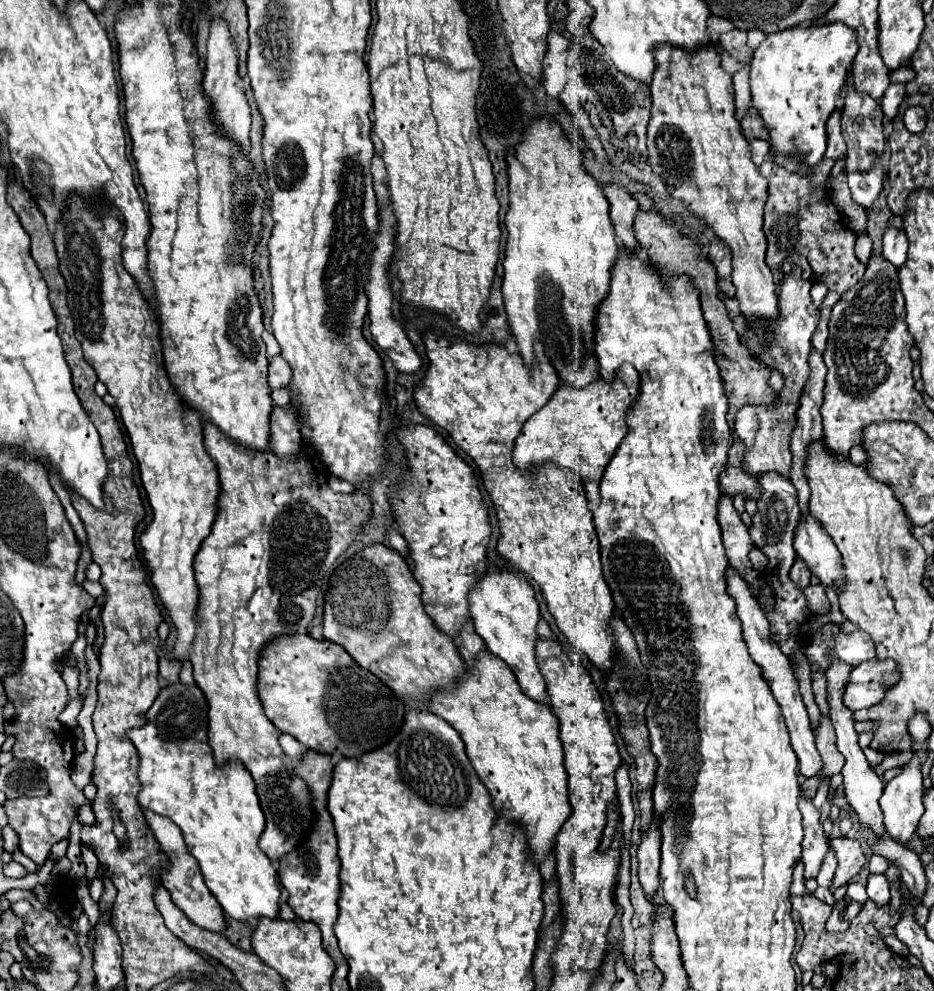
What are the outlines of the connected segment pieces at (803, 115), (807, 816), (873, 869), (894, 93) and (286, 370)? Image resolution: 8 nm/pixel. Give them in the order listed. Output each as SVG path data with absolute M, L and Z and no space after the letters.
M840 21L808 27L796 25L766 35L766 39L758 45L752 57L752 71L750 71L752 103L756 105L756 109L760 109L758 113L764 119L770 131L770 141L778 153L794 155L806 165L816 165L824 157L826 121L830 113L836 109L836 99L840 97L842 87L846 85L856 53L858 53L856 31Z
M800 799L800 813L804 821L804 841L802 841L802 861L806 865L804 877L816 879L824 857L828 853L828 839L824 837L822 825L820 825L820 811L812 805L812 801Z
M873 854L870 858L868 867L871 873L883 874L888 868L888 861L879 855Z
M892 83L888 87L888 91L884 93L882 97L882 113L888 121L892 121L892 115L898 111L898 105L902 103L906 95L906 89L904 89L904 83Z
M274 355L274 357L270 359L270 369L268 369L270 387L272 387L272 389L288 387L290 379L292 379L292 369L290 369L290 365L284 361L282 355Z

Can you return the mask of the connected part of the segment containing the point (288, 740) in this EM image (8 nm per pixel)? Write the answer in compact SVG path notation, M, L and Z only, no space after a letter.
M280 733L280 737L278 737L278 741L280 741L280 745L282 745L282 749L284 749L284 753L290 757L290 759L294 759L294 761L300 761L302 759L302 753L306 751L292 735L286 735L286 733Z

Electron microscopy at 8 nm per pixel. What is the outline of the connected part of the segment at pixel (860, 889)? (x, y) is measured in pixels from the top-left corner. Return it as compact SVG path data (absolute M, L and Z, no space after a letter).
M848 883L846 895L848 895L848 899L856 899L856 901L860 901L860 903L864 903L864 901L868 899L868 895L866 895L866 891L864 891L864 885L860 883Z

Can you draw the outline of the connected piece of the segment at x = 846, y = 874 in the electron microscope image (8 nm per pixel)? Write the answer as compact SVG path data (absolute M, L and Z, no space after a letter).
M846 837L830 839L830 851L834 851L838 859L838 867L834 873L834 887L842 887L854 875L858 875L858 871L866 863L866 857L864 857L860 843L854 839L846 839Z

